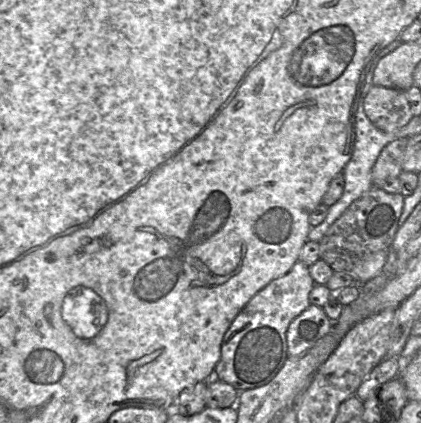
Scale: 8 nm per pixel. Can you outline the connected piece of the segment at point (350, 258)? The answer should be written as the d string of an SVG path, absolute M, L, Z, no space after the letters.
M373 186L353 201L328 228L319 242L320 259L327 262L334 271L352 272L355 266L370 254L392 249L404 207L404 197L401 193L388 193Z

